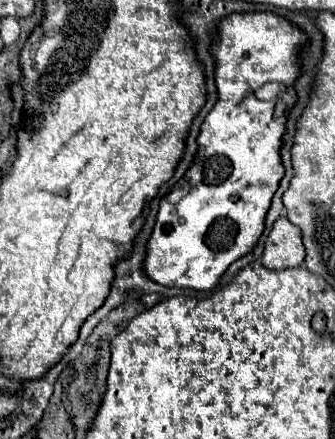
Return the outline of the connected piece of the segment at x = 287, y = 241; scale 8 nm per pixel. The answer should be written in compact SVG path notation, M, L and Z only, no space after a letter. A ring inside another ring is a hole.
M281 216L273 224L265 240L261 264L269 270L287 270L301 266L303 260L305 260L305 246L301 242L301 232L295 224L289 222L289 218Z

